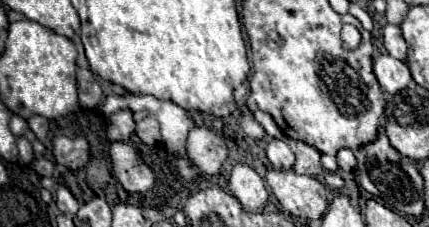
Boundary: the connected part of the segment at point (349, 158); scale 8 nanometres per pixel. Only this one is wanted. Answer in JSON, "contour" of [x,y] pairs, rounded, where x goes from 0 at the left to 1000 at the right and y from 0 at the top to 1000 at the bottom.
{"contour":[[[814,652],[790,661],[781,696],[786,696],[786,722],[795,731],[795,749],[800,749],[800,758],[818,758],[818,749],[828,740],[828,722],[832,722],[828,678],[823,678],[823,661],[814,661]]]}

